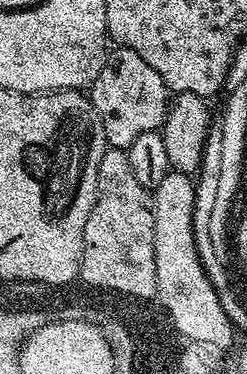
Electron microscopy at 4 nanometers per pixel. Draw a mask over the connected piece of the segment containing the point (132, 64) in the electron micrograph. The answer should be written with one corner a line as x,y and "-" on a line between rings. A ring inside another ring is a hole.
120,46
106,55
103,70
99,70
97,77
91,81
87,95
95,106
95,114
99,114
99,122
103,122
106,145
126,150
135,138
139,138
139,134
160,129
171,103
171,93
163,78
159,78
159,74
155,74
155,70
151,70
151,66
135,54
135,50

